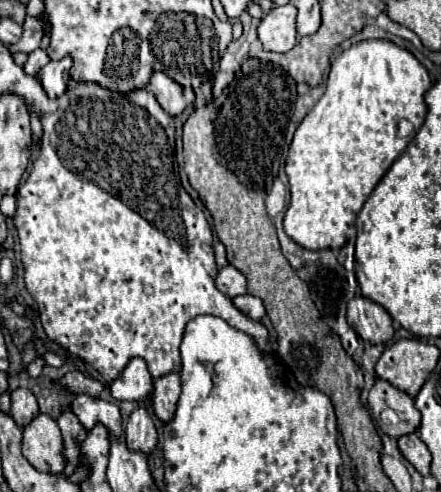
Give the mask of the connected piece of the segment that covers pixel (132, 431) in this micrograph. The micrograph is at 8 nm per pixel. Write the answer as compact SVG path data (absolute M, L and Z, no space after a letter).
M149 403L139 405L133 411L133 415L129 417L129 423L125 427L125 437L127 437L129 449L143 451L147 455L155 449L155 445L157 445L157 429L155 429L153 419L151 419Z

